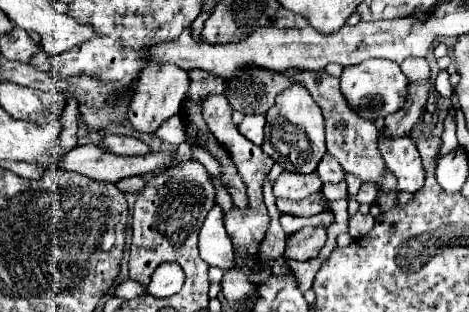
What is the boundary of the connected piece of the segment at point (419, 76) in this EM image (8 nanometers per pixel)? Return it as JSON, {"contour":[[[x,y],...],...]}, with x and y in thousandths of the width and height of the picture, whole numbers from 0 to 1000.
{"contour":[[[870,186],[853,205],[853,218],[870,256],[904,256],[917,244],[917,218],[913,218],[908,186]]]}

